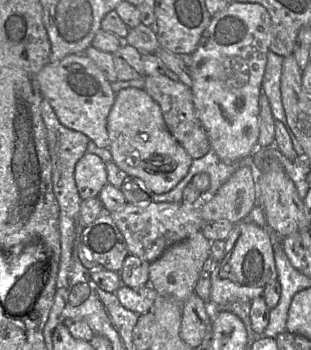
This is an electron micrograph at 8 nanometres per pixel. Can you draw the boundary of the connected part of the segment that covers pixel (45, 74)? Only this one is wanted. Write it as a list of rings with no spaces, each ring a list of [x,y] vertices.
[[[84,53],[71,54],[59,62],[49,63],[38,73],[37,79],[42,96],[47,99],[62,125],[83,133],[99,148],[109,148],[107,121],[116,93],[112,89],[111,83],[88,56]]]

